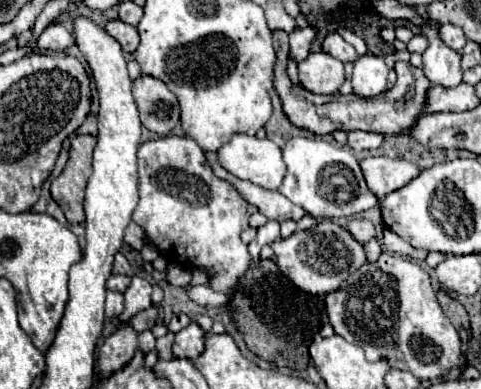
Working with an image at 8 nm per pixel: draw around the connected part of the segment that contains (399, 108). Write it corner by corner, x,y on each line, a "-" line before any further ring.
273,31
273,45
277,51
277,65
275,65
275,89
283,101
283,111
287,113
289,121
297,127
303,127
311,133
325,135
333,131
373,131
383,135
401,135
415,127
417,119
425,113
427,105
427,89
431,89
431,83
427,81
425,73
421,69
415,69
411,63
397,61
395,73
397,83
393,89
385,91
383,95
377,95
375,99
359,97
355,93
351,95
315,95
307,91
301,85
293,85
285,73
287,69
287,57
289,57
289,35
285,31

